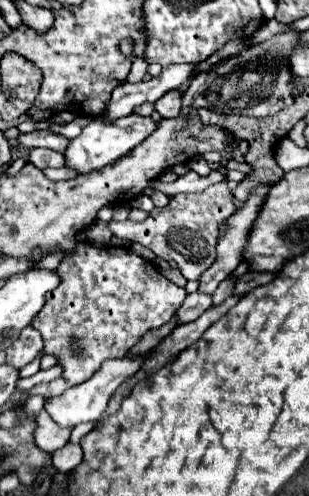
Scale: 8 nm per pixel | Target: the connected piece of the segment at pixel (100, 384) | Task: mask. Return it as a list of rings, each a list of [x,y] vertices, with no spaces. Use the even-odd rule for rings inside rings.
[[[135,356],[135,358],[115,358],[115,360],[105,360],[101,364],[101,368],[87,380],[87,382],[81,382],[77,386],[71,386],[69,390],[65,390],[61,396],[55,396],[55,398],[49,398],[45,410],[53,416],[53,420],[59,424],[59,426],[77,426],[81,422],[95,422],[103,416],[105,408],[107,408],[107,402],[109,398],[113,396],[113,392],[117,390],[119,384],[123,384],[127,378],[131,378],[133,374],[139,372],[143,364],[143,356]]]

